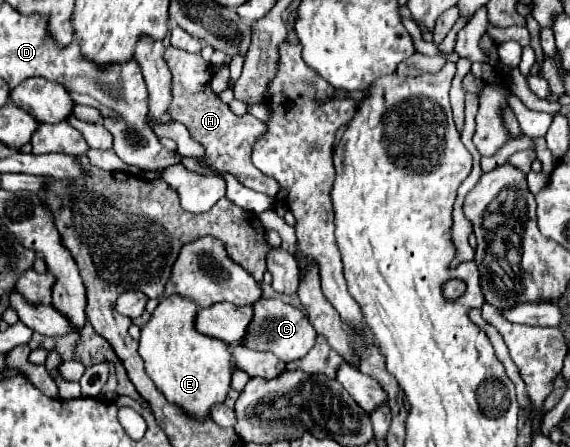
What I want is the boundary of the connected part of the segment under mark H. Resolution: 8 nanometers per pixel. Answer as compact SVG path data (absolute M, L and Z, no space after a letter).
M169 46L165 50L165 62L173 74L173 84L171 84L171 94L173 94L173 118L181 124L187 126L191 136L201 142L207 150L205 160L213 164L215 168L223 172L231 172L243 186L263 192L269 198L275 198L279 192L277 180L265 176L261 170L257 170L251 162L251 152L257 140L265 134L265 124L257 120L255 116L235 116L225 102L219 100L219 96L213 94L209 82L209 64L201 58L201 54L189 54L183 50L177 50Z

